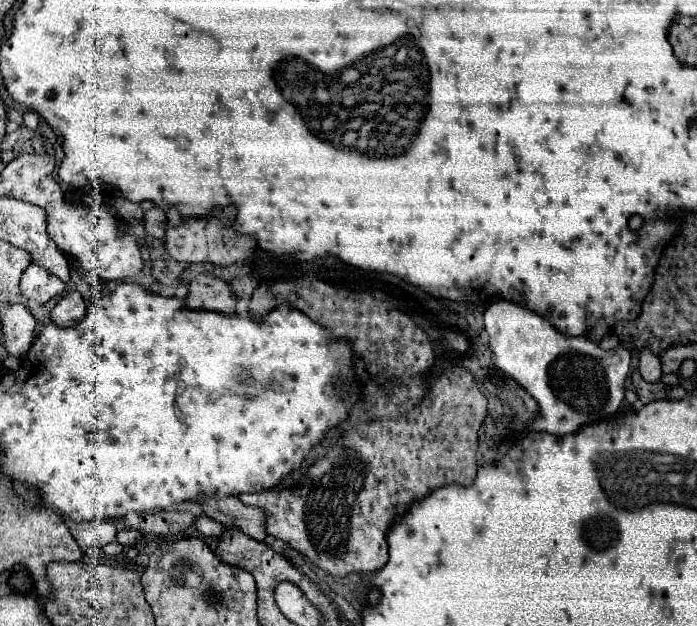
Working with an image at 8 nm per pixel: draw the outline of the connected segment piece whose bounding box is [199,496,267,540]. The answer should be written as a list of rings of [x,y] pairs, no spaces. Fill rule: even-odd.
[[[235,496],[201,498],[199,504],[203,506],[203,512],[209,518],[221,522],[227,528],[239,528],[255,540],[263,540],[267,536],[267,532],[265,532],[267,514],[265,514],[263,508],[247,506]]]

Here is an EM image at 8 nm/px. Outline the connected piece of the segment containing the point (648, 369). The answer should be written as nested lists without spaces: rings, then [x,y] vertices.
[[[641,350],[639,354],[639,372],[647,382],[656,383],[661,380],[661,360],[649,350]]]

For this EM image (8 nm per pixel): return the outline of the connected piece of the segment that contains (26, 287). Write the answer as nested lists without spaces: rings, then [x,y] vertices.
[[[31,264],[21,276],[23,296],[27,296],[29,300],[37,300],[39,304],[45,304],[55,296],[61,296],[63,290],[65,284],[39,264]]]

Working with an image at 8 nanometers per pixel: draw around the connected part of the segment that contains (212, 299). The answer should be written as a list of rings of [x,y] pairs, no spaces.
[[[199,274],[189,284],[187,308],[191,310],[217,310],[217,312],[233,312],[237,304],[237,296],[233,294],[231,284],[213,274]]]

